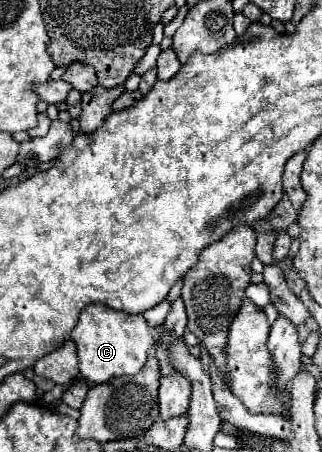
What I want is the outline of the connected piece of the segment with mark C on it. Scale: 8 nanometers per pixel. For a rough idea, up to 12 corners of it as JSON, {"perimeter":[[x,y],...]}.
{"perimeter":[[87,305],[71,339],[91,383],[135,375],[155,345],[143,315]]}

